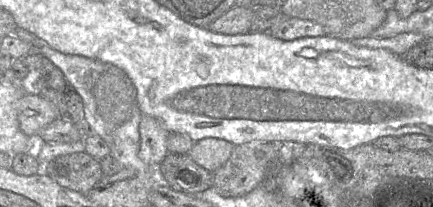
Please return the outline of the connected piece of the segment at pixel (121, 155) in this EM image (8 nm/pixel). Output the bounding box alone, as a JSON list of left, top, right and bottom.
[34,38,169,187]

